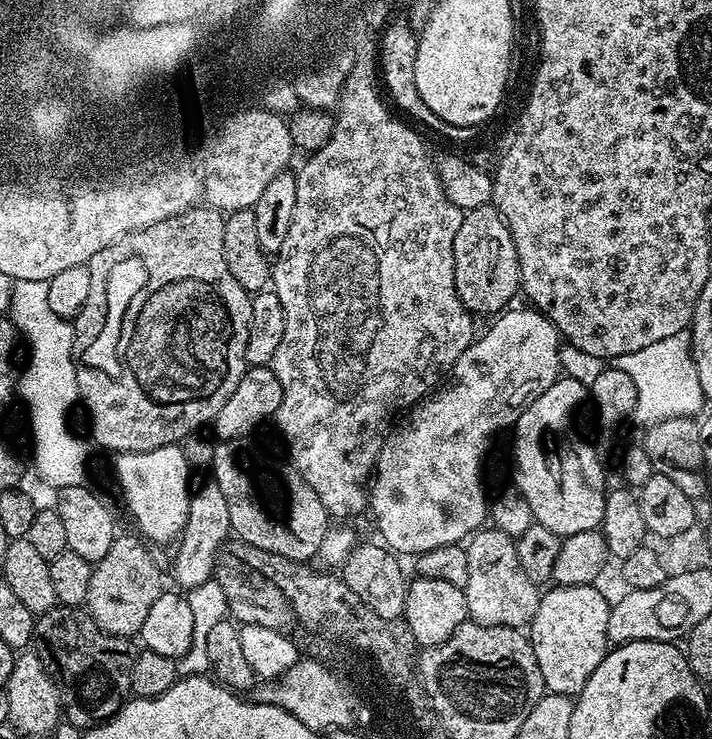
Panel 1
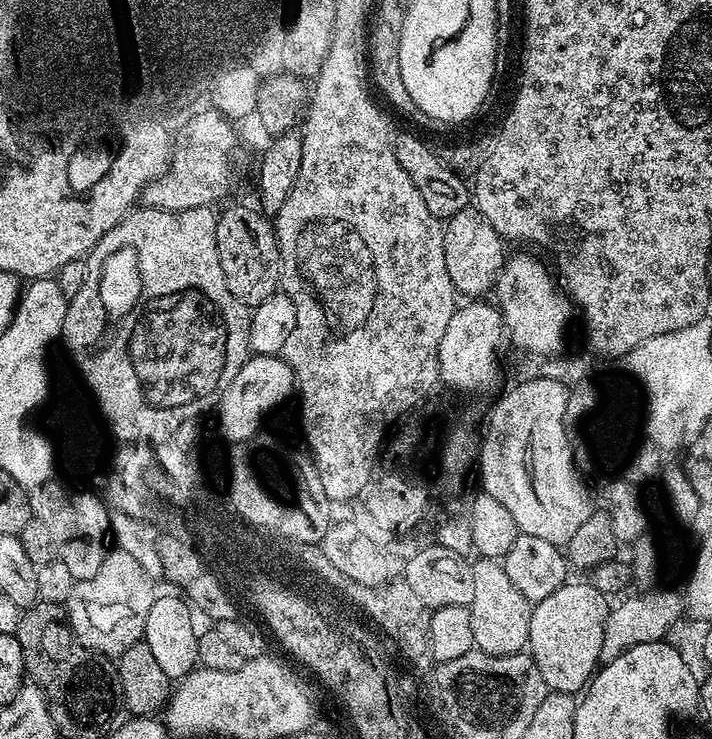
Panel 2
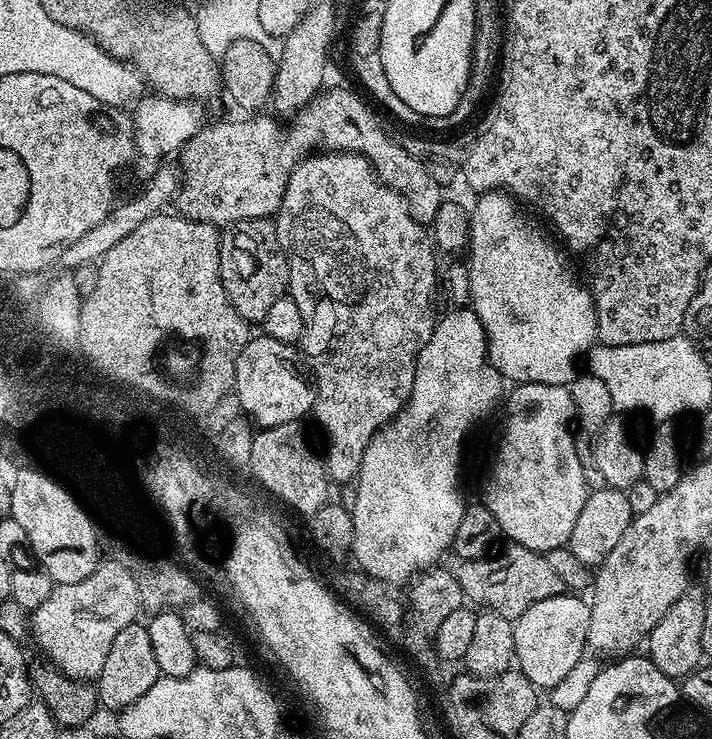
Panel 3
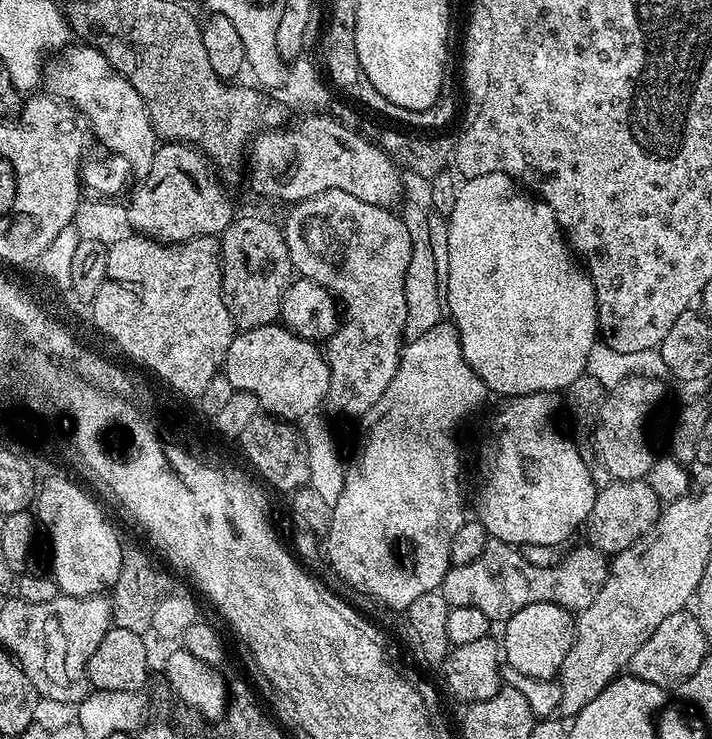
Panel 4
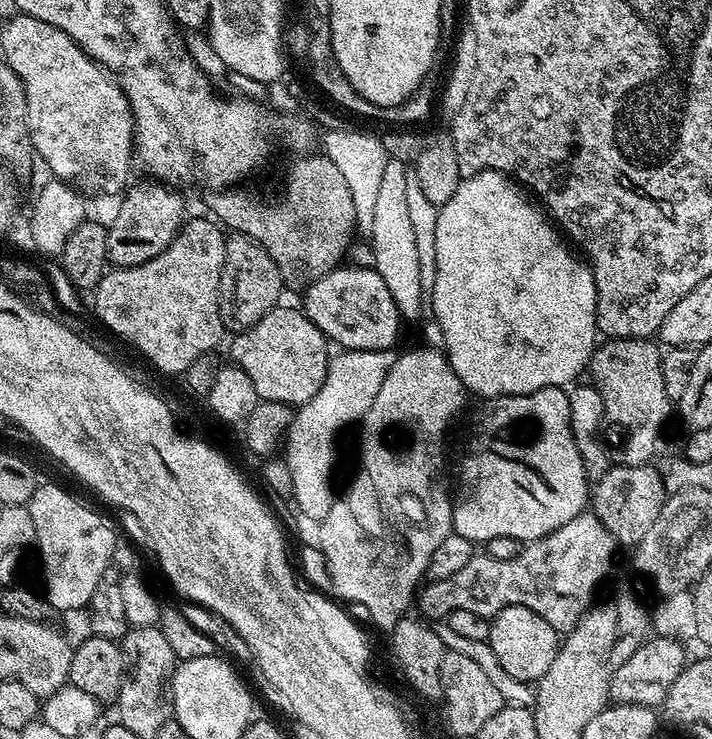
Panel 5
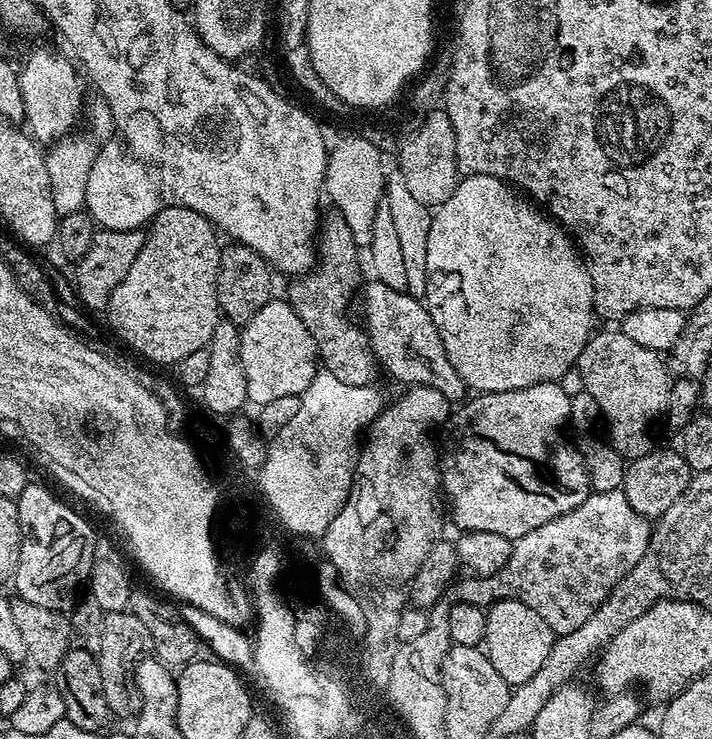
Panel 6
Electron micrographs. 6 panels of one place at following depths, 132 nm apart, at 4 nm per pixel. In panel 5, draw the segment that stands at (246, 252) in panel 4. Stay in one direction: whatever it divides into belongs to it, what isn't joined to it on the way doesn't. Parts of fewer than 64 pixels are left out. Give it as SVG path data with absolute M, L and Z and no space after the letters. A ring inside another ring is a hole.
M232 234L224 241L224 261L220 279L220 317L225 329L235 334L244 332L254 322L281 303L280 292L285 291L284 279L280 277L274 258L249 236Z

